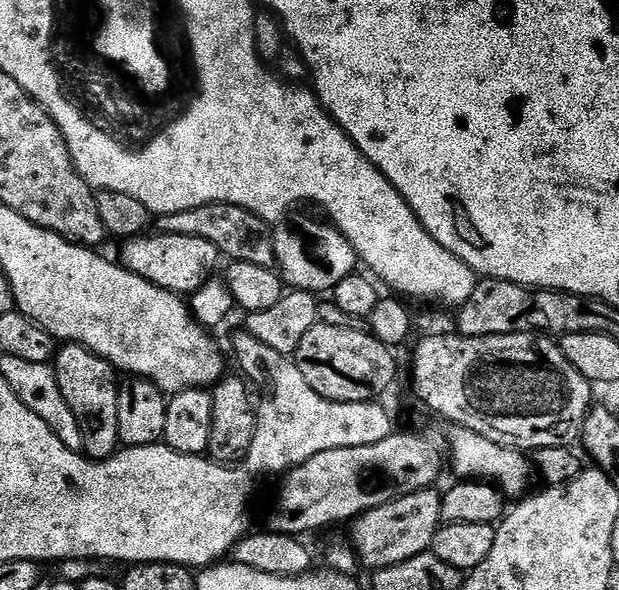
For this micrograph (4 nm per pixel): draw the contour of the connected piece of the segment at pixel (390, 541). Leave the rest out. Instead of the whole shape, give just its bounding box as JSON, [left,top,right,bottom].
[351,488,443,568]

